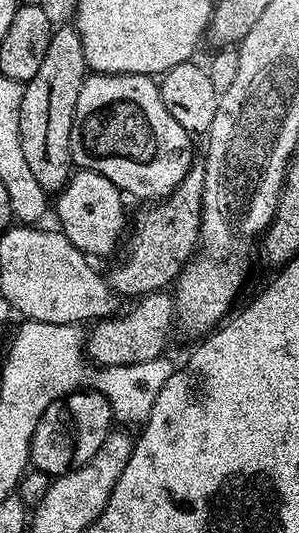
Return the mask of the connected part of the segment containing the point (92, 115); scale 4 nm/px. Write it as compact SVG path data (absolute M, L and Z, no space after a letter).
M87 74L80 89L80 97L76 97L76 113L74 114L72 137L70 138L70 158L75 168L84 171L95 171L104 177L108 177L108 181L112 181L112 185L116 185L118 190L127 196L135 195L138 199L146 199L142 201L161 201L177 190L195 162L194 151L190 148L190 143L192 143L191 135L183 127L176 125L176 121L172 118L172 113L168 113L168 109L164 105L159 84L151 76Z

